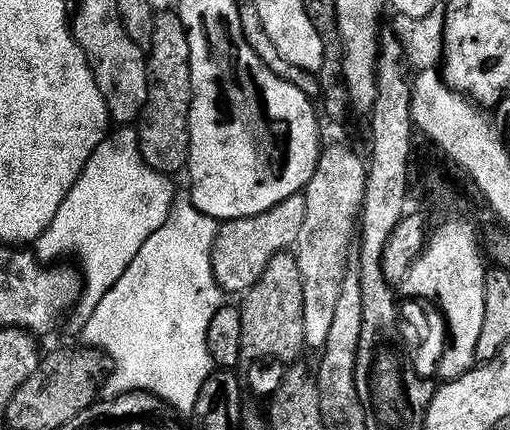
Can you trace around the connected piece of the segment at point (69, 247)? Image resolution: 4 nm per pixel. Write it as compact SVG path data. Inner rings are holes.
M123 126L115 131L107 135L101 146L97 146L81 178L61 204L61 210L57 210L45 234L41 234L41 238L33 245L35 255L47 266L66 261L63 260L66 256L79 259L77 264L83 273L83 299L77 305L77 312L83 318L88 318L97 310L98 304L117 286L145 242L165 226L177 195L177 188L171 185L172 181L160 172L154 172L143 161L138 131L131 126Z

